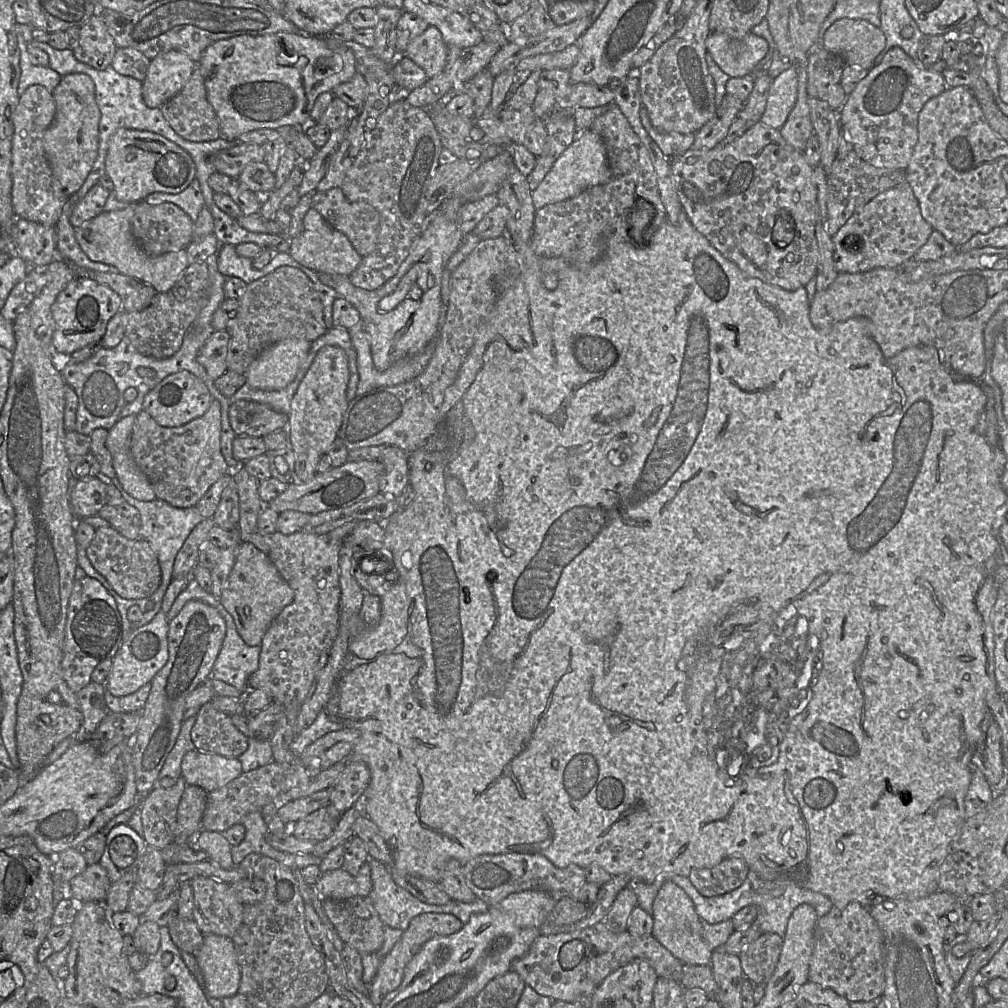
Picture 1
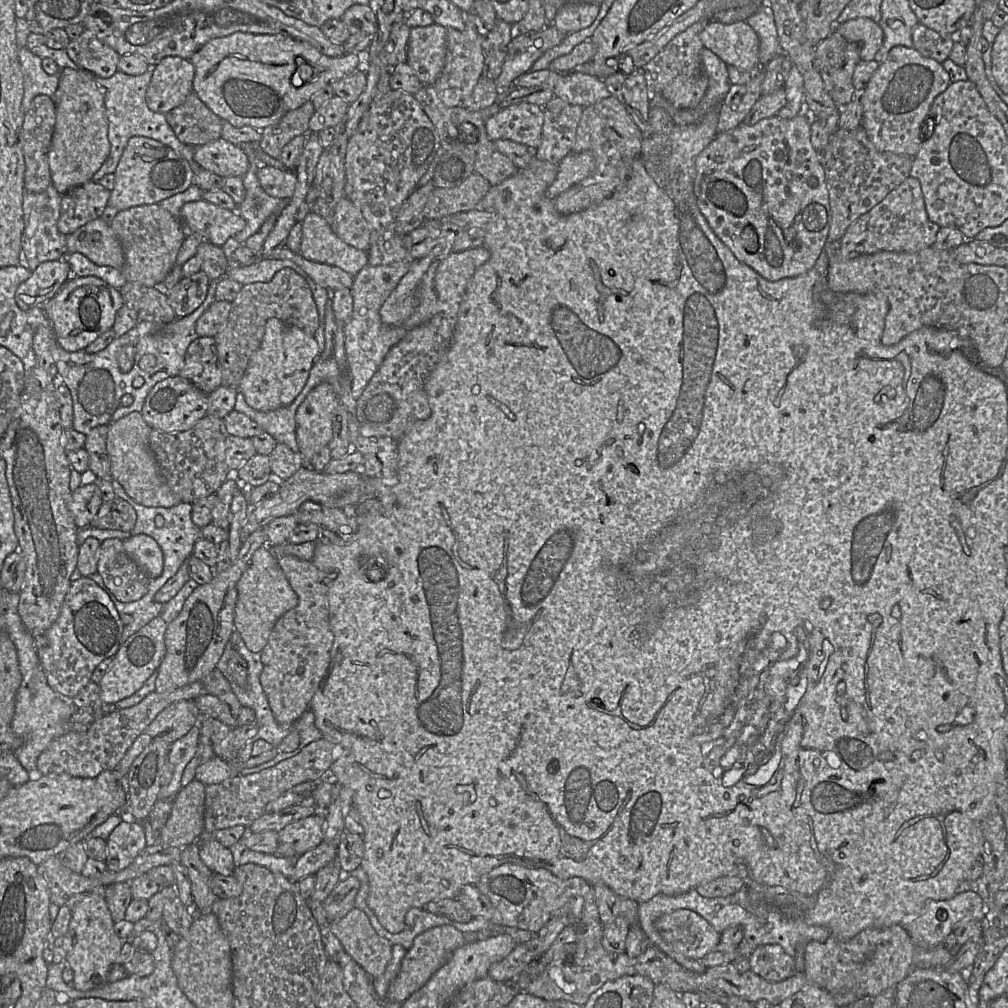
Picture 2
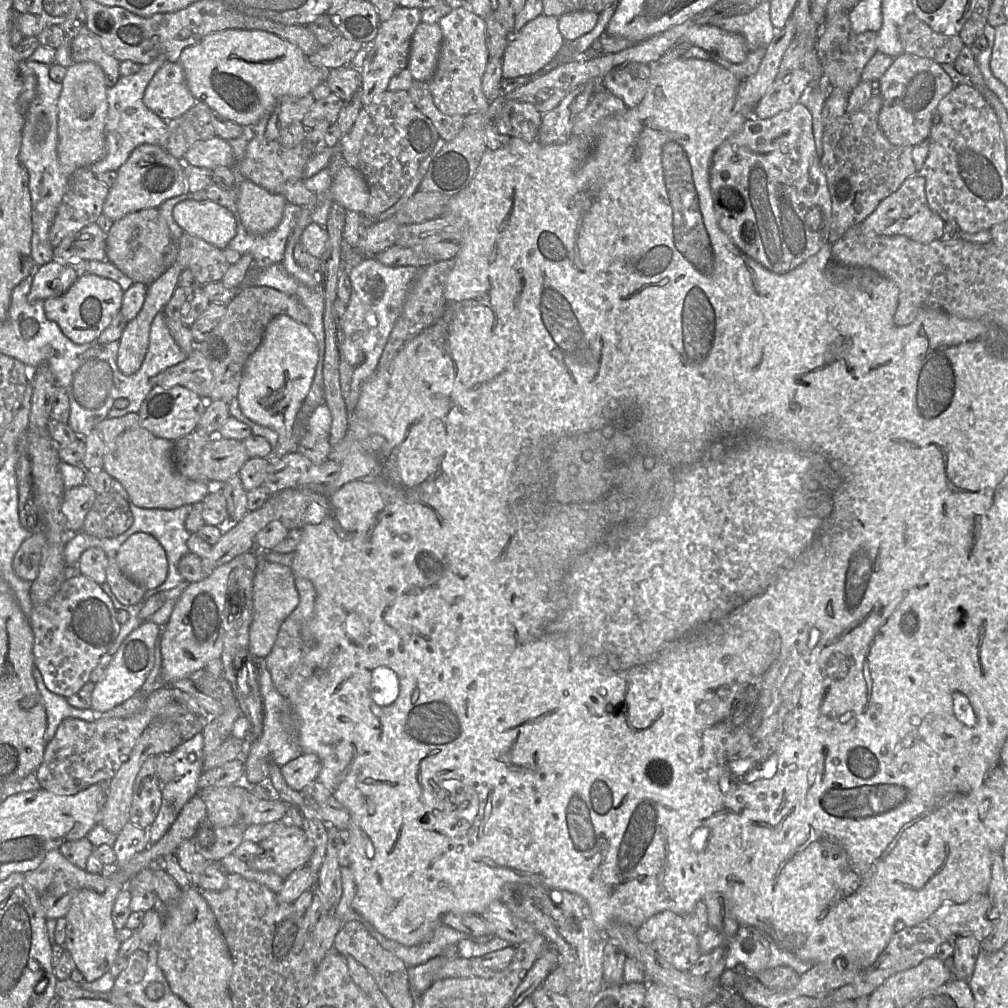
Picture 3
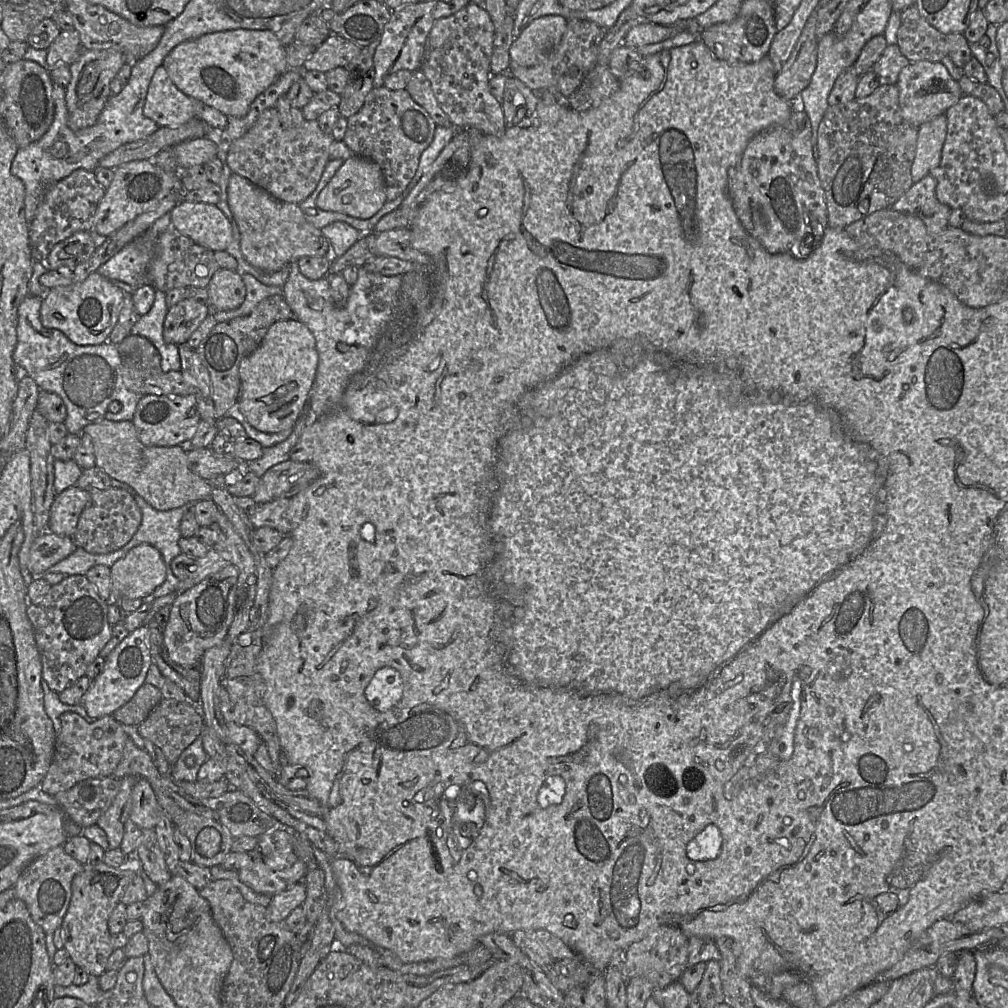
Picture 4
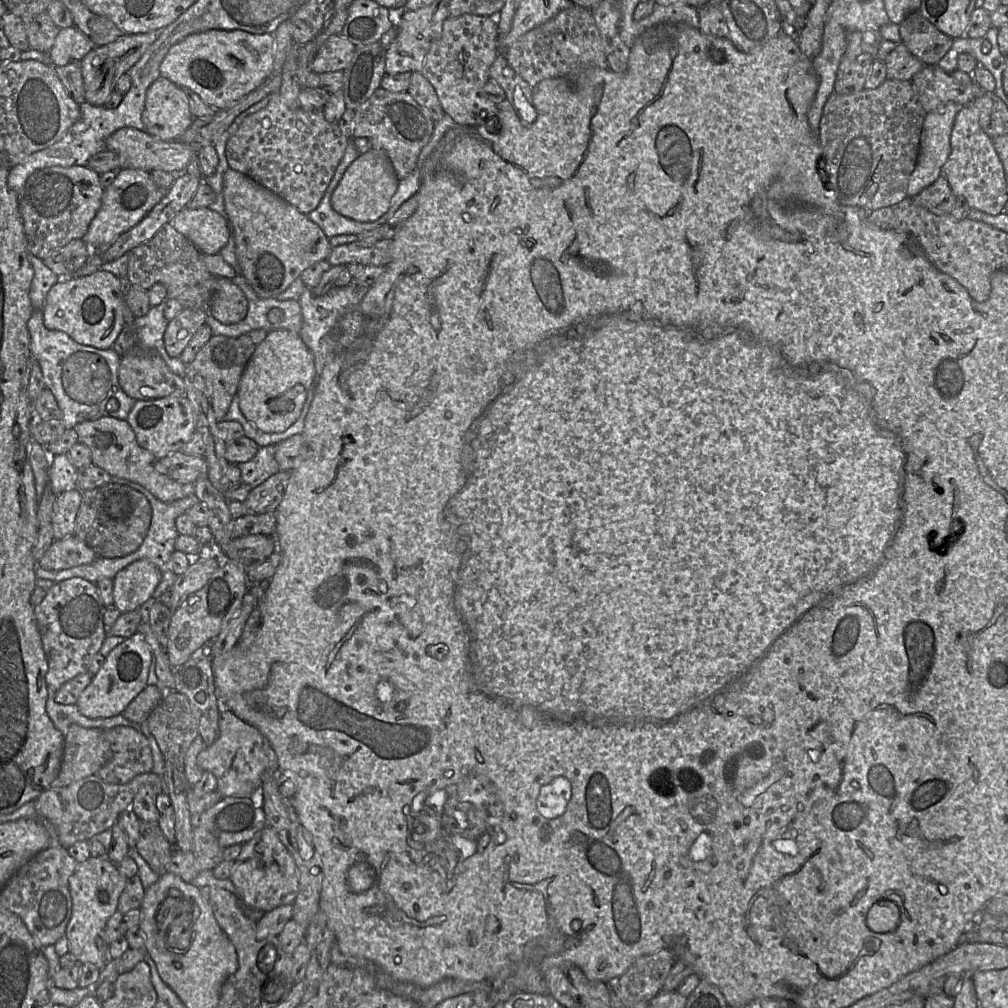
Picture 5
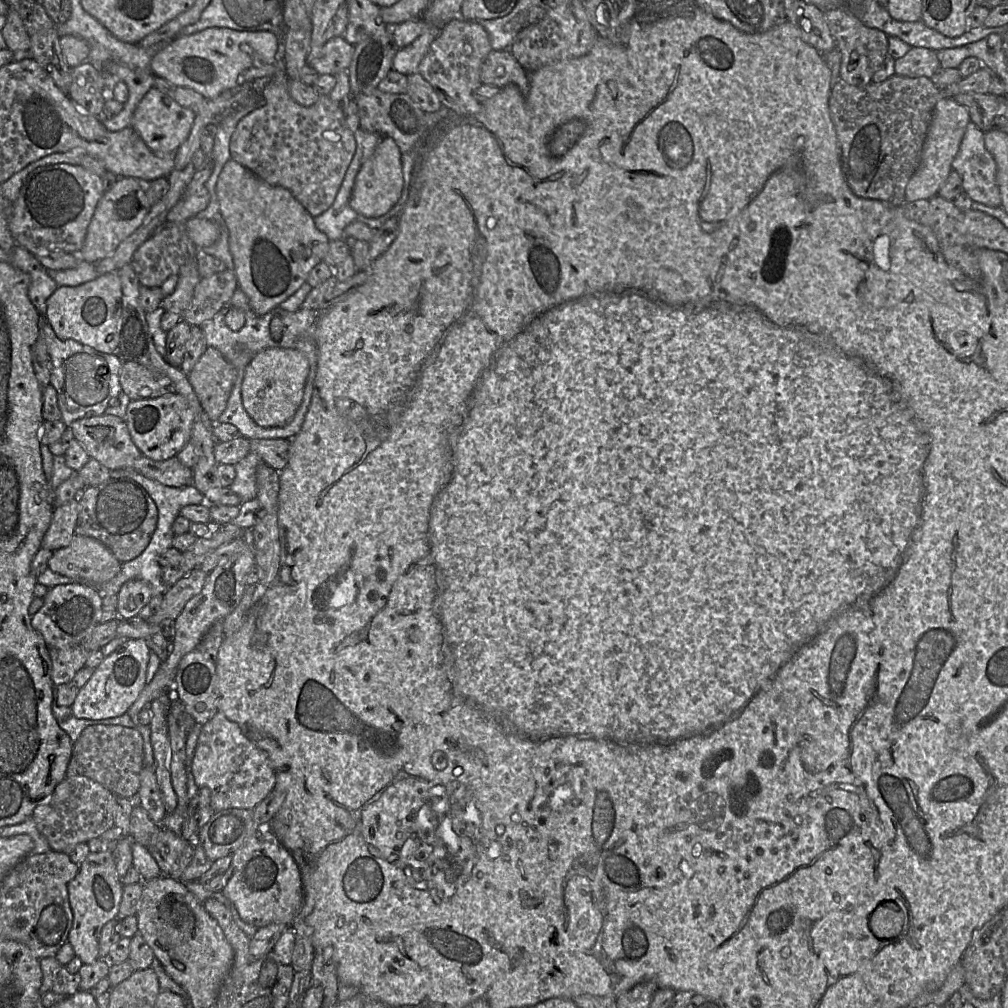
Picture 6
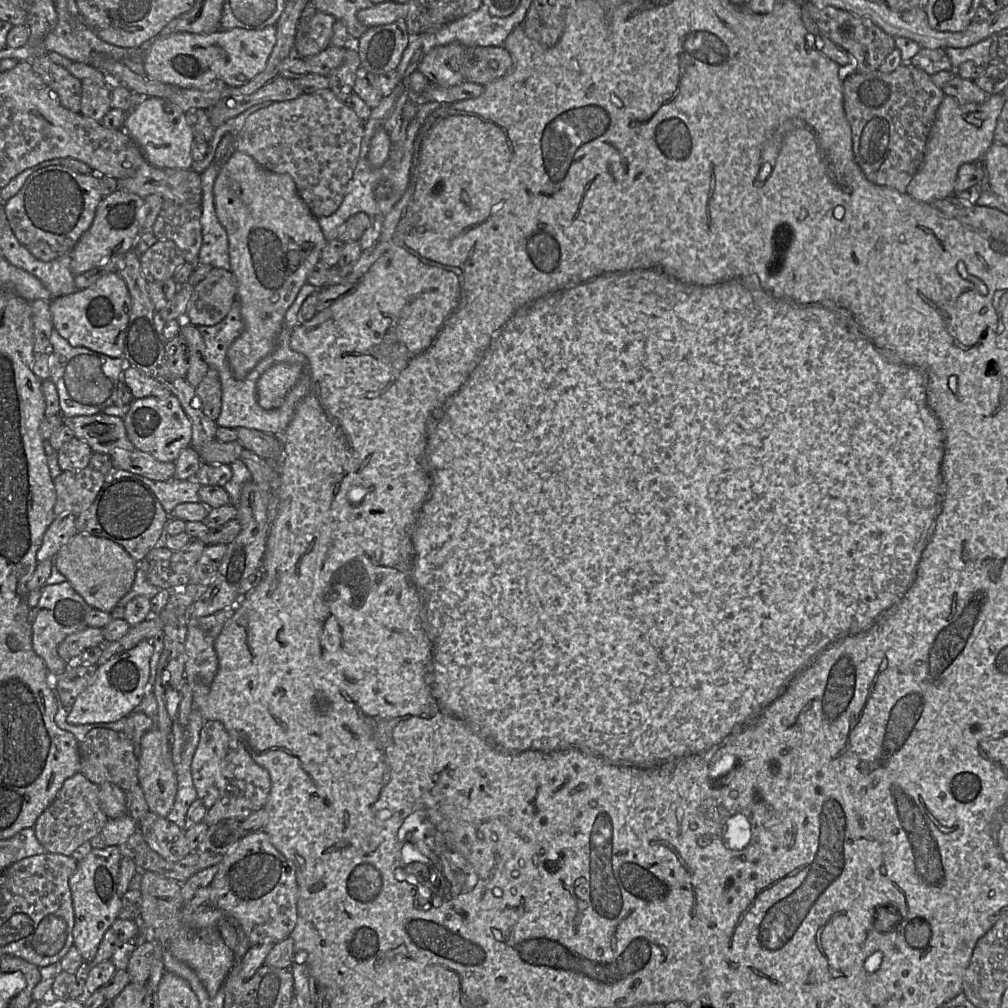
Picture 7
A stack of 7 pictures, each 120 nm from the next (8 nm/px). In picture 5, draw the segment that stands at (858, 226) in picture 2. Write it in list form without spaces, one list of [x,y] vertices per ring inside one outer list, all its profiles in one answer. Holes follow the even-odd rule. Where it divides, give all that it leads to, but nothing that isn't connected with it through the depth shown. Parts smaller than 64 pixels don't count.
[[[939,176],[919,194],[909,198],[913,199],[915,204],[928,209],[935,215],[950,214],[957,199],[944,176]]]

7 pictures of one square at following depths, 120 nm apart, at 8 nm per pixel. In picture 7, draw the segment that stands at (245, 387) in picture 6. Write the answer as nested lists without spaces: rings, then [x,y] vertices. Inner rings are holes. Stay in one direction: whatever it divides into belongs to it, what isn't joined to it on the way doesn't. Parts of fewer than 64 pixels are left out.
[[[277,363],[257,380],[257,402],[265,410],[278,408],[289,391],[297,384],[303,368],[292,363]]]

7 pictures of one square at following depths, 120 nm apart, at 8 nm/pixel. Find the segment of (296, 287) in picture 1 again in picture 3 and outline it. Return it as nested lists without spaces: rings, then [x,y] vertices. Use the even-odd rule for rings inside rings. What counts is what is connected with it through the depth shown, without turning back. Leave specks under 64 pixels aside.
[[[257,285],[242,287],[237,290],[235,296],[227,303],[226,312],[216,327],[210,332],[204,341],[201,343],[195,343],[195,346],[201,350],[207,358],[213,374],[213,389],[207,401],[222,400],[230,403],[231,400],[237,398],[244,364],[259,347],[267,325],[275,316],[287,315],[295,321],[305,325],[308,325],[310,322],[310,312],[308,309],[298,299],[284,292],[271,287]]]

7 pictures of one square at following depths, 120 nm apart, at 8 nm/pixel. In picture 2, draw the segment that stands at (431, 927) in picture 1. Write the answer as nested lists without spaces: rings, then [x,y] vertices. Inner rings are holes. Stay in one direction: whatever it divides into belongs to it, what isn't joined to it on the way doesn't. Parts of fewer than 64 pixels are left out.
[[[449,923],[431,928],[419,934],[414,939],[412,946],[406,950],[399,973],[388,988],[386,1001],[389,1003],[402,1003],[424,986],[445,964],[450,955],[457,948],[466,944],[463,933],[452,923]]]

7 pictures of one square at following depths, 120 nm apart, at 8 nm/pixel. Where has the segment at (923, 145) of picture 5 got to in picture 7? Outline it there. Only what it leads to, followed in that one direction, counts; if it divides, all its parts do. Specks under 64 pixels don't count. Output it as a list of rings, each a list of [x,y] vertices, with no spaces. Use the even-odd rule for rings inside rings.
[[[1002,93],[989,95],[982,103],[965,104],[944,95],[928,136],[922,164],[906,192],[912,198],[926,203],[954,195],[959,167],[981,160],[994,142],[994,130],[1005,101]]]

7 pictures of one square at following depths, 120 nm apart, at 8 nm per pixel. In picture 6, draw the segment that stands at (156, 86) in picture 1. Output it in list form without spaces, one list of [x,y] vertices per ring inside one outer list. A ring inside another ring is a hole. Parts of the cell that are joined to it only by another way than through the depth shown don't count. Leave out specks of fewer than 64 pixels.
[[[153,86],[136,106],[131,127],[139,134],[149,149],[157,155],[175,155],[182,143],[187,139],[194,117],[195,112],[181,106],[170,96]]]

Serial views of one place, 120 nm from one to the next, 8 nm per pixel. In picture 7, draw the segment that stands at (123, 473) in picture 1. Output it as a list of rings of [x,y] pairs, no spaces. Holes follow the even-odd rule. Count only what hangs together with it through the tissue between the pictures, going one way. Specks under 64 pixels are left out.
[[[101,412],[96,415],[64,419],[74,437],[86,442],[93,452],[112,455],[118,450],[135,449],[129,441],[123,418]]]

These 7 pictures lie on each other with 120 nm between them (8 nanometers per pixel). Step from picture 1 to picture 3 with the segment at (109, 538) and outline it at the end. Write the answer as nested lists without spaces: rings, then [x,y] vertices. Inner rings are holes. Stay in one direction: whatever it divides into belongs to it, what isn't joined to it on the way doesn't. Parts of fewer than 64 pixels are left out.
[[[108,557],[106,583],[116,599],[123,605],[135,605],[141,601],[146,590],[126,577],[118,567],[116,557]]]

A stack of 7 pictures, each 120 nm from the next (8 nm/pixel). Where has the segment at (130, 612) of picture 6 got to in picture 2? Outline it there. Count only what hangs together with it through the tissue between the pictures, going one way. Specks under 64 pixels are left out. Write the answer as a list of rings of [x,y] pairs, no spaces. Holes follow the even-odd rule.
[[[146,534],[131,535],[123,541],[127,555],[150,578],[159,577],[163,571],[163,553],[158,543]]]

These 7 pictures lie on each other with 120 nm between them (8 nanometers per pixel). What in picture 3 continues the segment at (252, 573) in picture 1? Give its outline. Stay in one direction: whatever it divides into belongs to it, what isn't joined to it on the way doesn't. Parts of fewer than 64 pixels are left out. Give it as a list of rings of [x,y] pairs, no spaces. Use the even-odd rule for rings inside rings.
[[[258,558],[253,580],[253,619],[249,628],[249,650],[257,658],[265,659],[270,653],[284,620],[299,603],[299,595],[291,568]]]

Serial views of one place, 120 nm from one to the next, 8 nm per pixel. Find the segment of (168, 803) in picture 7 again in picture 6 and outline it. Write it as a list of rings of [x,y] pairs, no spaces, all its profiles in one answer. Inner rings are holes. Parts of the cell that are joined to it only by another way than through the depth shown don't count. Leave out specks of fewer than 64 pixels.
[[[143,767],[141,770],[140,788],[135,802],[147,811],[154,823],[161,824],[167,813],[153,767]]]

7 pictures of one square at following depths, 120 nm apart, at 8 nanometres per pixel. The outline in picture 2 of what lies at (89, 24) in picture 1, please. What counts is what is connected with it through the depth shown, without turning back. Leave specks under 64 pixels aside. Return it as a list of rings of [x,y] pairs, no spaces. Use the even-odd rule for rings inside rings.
[[[85,28],[77,39],[70,40],[66,47],[66,52],[74,63],[80,68],[91,72],[94,76],[109,78],[118,70],[120,55],[114,49],[99,40],[96,34],[89,29]]]

